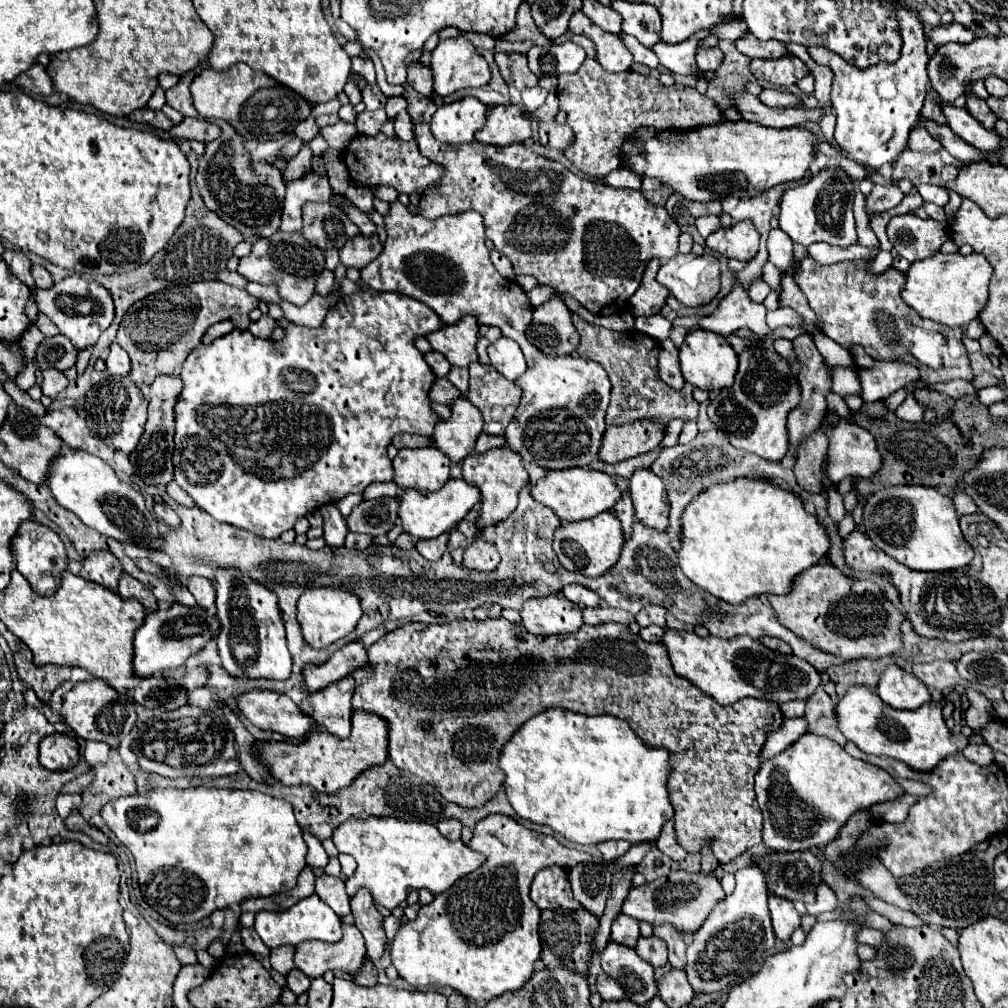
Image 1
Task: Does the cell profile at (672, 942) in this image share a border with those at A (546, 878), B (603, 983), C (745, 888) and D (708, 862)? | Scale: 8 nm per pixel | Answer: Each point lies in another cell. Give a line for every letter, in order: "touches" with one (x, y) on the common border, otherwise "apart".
A: apart
B: apart
C: touches (686, 957)
D: apart

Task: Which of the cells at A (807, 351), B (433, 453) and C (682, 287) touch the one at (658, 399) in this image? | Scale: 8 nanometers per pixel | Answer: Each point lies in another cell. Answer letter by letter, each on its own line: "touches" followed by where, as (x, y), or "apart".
A: apart
B: apart
C: apart

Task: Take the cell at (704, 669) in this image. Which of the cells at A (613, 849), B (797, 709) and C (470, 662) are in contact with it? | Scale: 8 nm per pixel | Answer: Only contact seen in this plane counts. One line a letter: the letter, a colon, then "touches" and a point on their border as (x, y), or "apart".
A: apart
B: touches (792, 700)
C: touches (705, 692)

